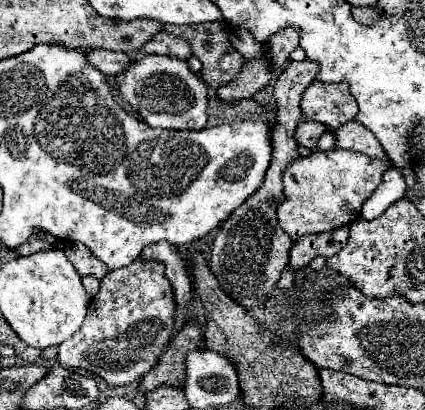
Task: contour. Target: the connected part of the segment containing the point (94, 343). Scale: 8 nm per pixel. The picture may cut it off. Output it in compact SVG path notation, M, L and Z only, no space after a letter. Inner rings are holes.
M136 259L100 281L100 291L90 301L88 315L70 339L60 343L58 361L102 377L108 385L134 383L146 375L168 345L174 327L174 293L164 275L164 265Z

